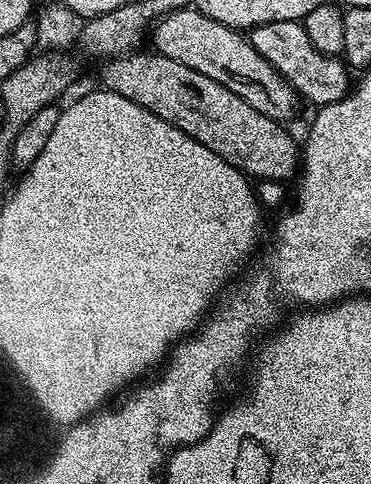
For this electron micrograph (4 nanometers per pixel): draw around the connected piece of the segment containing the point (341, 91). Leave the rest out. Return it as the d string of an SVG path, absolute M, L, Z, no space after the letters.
M272 21L257 25L247 33L249 42L291 83L298 98L307 100L313 107L330 105L343 99L351 91L350 70L340 56L329 56L314 47L308 39L307 31L300 21Z

